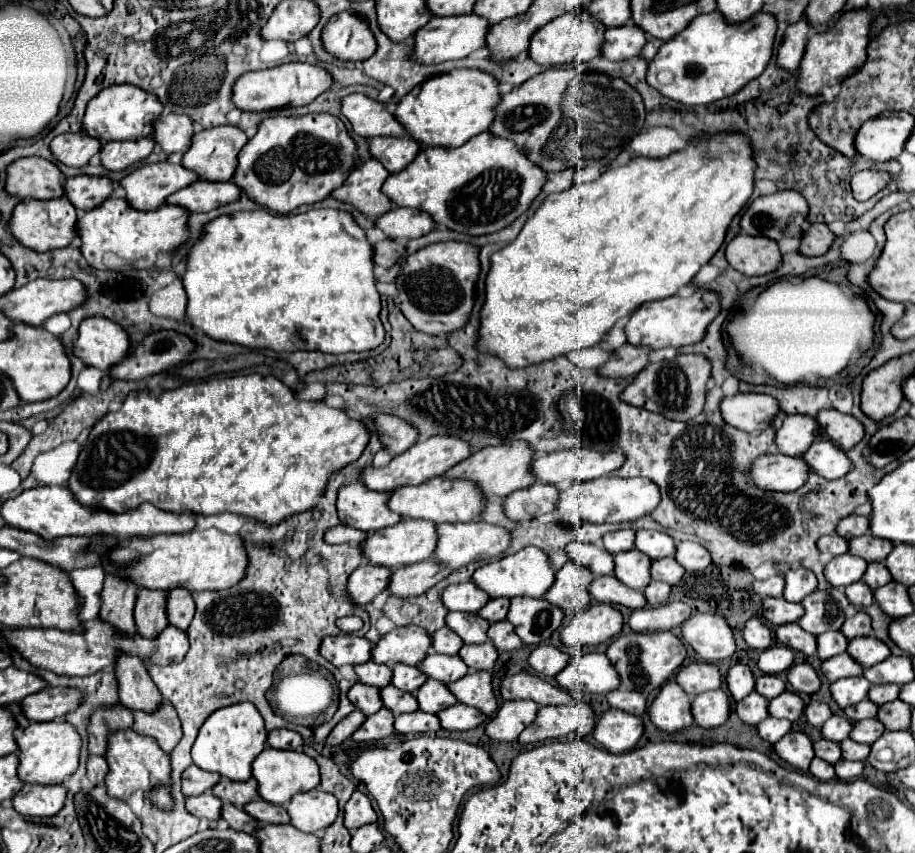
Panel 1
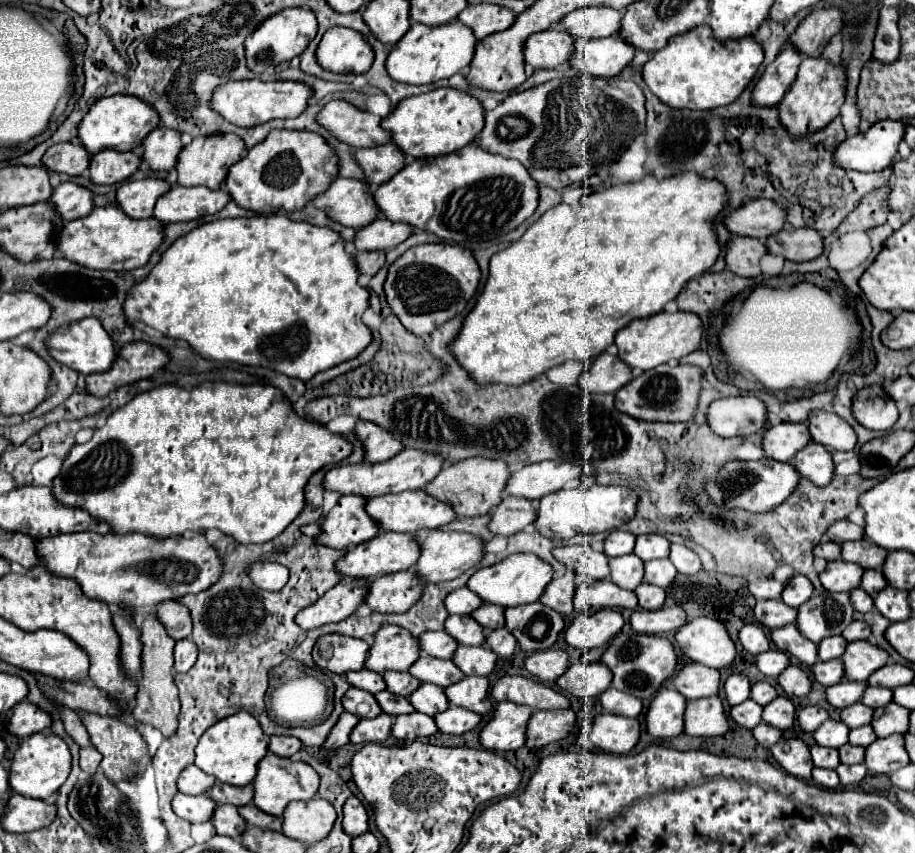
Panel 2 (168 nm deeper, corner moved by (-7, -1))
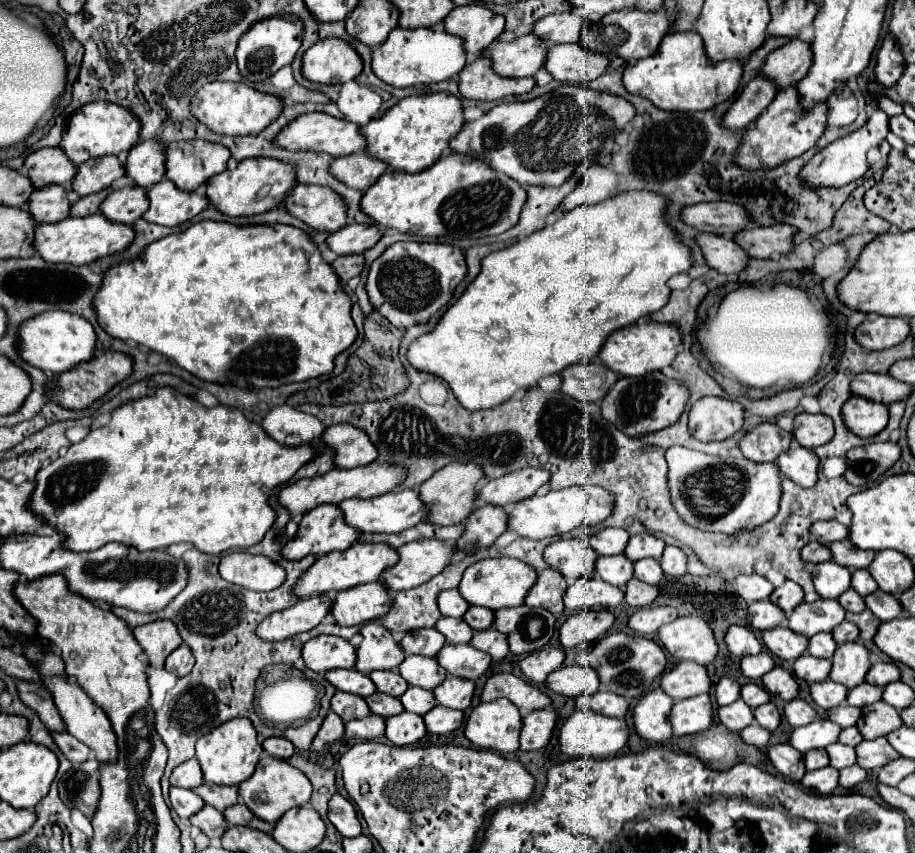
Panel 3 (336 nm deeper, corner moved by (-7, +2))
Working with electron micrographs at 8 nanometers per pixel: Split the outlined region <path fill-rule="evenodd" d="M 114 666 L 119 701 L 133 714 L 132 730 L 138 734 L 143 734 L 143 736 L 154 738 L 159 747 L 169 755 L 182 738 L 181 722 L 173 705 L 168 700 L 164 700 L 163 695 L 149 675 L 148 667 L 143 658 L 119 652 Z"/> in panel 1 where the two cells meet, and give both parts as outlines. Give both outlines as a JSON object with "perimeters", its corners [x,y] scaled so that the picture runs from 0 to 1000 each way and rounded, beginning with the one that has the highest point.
{"perimeters":[[[[130,764],[125,781],[133,828],[139,829],[141,834],[172,832],[179,818],[163,791],[156,771]]],[[[178,819],[169,834],[146,832],[144,856],[156,863],[164,863],[173,870],[183,885],[198,869],[198,846],[189,826]]]]}

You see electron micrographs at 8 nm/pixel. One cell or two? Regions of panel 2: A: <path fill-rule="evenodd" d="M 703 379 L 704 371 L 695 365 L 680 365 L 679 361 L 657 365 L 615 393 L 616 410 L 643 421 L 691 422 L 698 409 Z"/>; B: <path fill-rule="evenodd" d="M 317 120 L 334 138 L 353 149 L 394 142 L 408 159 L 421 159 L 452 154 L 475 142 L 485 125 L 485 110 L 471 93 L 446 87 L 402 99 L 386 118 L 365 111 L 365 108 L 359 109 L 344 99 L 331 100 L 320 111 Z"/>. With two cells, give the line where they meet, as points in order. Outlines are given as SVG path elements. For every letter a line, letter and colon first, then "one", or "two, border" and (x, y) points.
A: one
B: two, border (383, 118), (380, 123), (391, 132), (391, 139), (393, 141)

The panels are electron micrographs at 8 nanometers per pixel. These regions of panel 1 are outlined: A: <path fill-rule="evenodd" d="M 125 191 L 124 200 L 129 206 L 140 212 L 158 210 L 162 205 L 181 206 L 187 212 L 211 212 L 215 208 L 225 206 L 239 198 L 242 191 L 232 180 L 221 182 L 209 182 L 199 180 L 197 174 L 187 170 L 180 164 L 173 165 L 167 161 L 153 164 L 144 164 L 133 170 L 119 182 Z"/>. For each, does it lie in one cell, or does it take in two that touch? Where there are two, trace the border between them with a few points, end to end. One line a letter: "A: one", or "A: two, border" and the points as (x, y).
A: two, border (198, 180), (196, 179), (171, 193), (164, 200), (164, 204)

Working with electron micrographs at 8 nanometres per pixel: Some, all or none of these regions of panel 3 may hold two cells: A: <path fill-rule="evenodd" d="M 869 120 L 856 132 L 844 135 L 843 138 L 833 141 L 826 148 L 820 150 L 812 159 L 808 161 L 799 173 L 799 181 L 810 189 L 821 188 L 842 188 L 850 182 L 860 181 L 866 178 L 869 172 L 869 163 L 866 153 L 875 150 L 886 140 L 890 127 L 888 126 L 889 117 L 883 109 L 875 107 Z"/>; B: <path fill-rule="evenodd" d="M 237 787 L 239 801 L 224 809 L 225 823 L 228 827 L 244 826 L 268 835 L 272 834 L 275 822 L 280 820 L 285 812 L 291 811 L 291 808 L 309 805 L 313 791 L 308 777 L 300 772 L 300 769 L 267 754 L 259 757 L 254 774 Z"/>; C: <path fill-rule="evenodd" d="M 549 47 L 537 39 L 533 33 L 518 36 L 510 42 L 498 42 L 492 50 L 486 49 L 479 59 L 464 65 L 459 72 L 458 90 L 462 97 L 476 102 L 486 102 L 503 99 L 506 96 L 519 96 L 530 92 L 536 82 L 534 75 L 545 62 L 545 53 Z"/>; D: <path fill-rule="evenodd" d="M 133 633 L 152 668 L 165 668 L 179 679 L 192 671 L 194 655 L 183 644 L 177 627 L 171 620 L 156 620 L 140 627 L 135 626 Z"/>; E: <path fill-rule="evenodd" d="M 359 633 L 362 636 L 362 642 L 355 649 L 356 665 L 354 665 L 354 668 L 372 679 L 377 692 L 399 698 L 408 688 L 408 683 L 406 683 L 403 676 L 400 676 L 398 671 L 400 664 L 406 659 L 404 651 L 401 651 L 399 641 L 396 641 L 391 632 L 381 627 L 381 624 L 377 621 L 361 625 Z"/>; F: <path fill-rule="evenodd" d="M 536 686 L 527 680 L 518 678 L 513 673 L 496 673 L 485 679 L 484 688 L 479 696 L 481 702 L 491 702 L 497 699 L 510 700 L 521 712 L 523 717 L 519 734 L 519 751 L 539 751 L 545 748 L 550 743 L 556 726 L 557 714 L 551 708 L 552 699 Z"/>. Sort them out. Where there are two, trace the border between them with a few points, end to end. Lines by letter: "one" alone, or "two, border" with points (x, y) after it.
A: one
B: two, border (239, 801), (257, 818), (274, 824)
C: two, border (484, 52), (489, 66), (498, 75), (505, 78), (532, 77)
D: two, border (182, 644), (178, 645), (165, 658), (165, 667)
E: two, border (397, 670), (394, 668), (386, 670), (375, 669), (366, 674)
F: two, border (550, 707), (534, 709), (523, 715)

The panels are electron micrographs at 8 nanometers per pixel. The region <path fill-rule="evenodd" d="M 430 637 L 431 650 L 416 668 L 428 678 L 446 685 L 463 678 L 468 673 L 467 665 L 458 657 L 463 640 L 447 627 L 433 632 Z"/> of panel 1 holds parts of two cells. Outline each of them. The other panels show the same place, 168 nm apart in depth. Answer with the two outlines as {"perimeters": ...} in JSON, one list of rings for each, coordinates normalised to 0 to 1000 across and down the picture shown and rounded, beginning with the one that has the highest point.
{"perimeters":[[[[489,735],[473,741],[473,743],[470,743],[470,747],[470,761],[479,764],[479,767],[487,767],[490,769],[501,768],[502,761],[507,756],[506,750]]],[[[472,762],[468,763],[467,769],[456,778],[455,783],[468,795],[487,803],[494,802],[511,789],[510,780],[501,768],[490,769]]]]}

